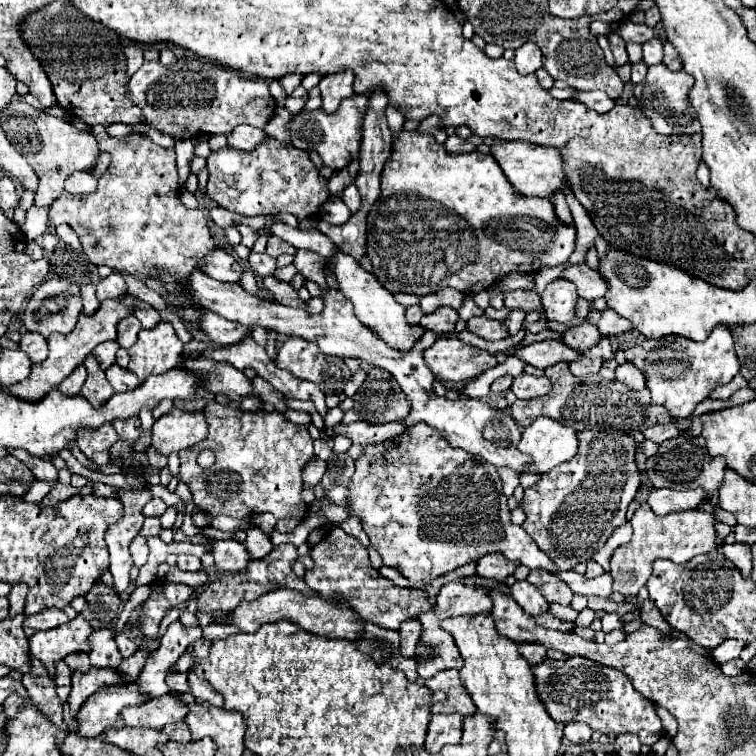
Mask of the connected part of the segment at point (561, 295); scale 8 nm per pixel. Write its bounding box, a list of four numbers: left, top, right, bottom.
[540,279,578,325]

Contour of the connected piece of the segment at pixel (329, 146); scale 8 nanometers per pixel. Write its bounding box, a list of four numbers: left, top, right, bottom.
[288,95,364,171]

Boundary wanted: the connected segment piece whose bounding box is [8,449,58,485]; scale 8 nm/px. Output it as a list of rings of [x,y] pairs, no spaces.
[[[8,449],[8,451],[10,451],[10,455],[14,455],[16,459],[20,459],[24,465],[28,465],[28,469],[32,469],[32,473],[34,473],[36,479],[46,479],[46,481],[50,481],[52,485],[56,483],[58,471],[56,471],[56,467],[54,467],[50,461],[40,459],[40,457],[32,457],[30,453],[24,453],[22,449]]]

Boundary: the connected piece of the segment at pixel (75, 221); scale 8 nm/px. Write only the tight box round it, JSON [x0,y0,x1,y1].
[48,124,214,327]

